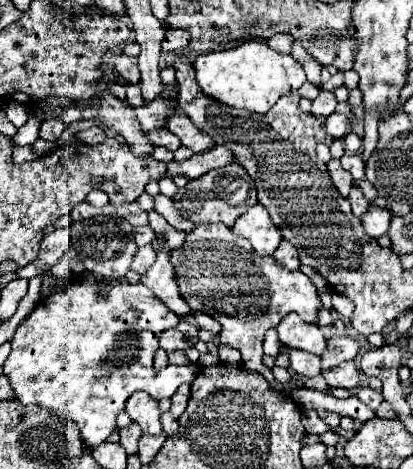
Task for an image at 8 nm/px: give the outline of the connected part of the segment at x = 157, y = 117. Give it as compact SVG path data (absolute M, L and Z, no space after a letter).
M155 97L149 105L135 107L135 115L137 115L137 121L141 123L141 127L143 127L145 133L147 133L147 131L151 131L151 129L165 127L165 119L167 119L167 115L171 113L173 107L175 107L173 101Z

